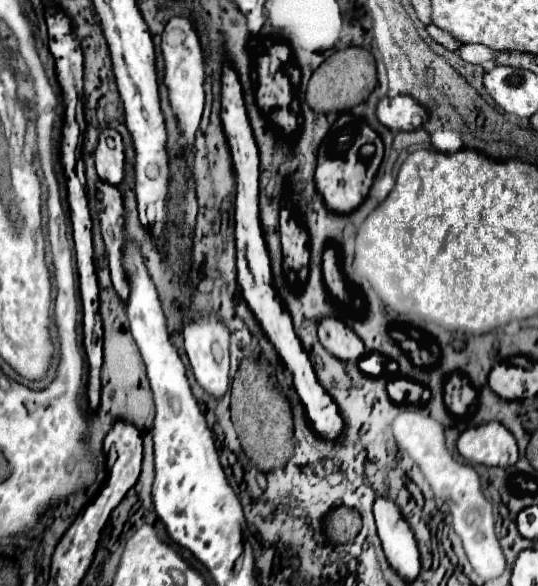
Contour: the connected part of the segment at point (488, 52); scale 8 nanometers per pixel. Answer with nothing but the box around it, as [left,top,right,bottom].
[458,44,496,66]

